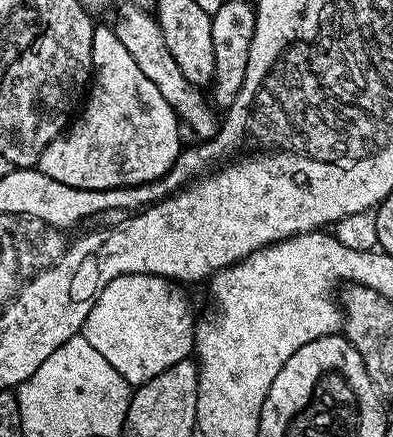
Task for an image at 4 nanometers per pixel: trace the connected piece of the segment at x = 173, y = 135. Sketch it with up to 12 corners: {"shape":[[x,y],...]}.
{"shape":[[112,25],[83,109],[36,169],[80,190],[159,180],[177,113]]}

